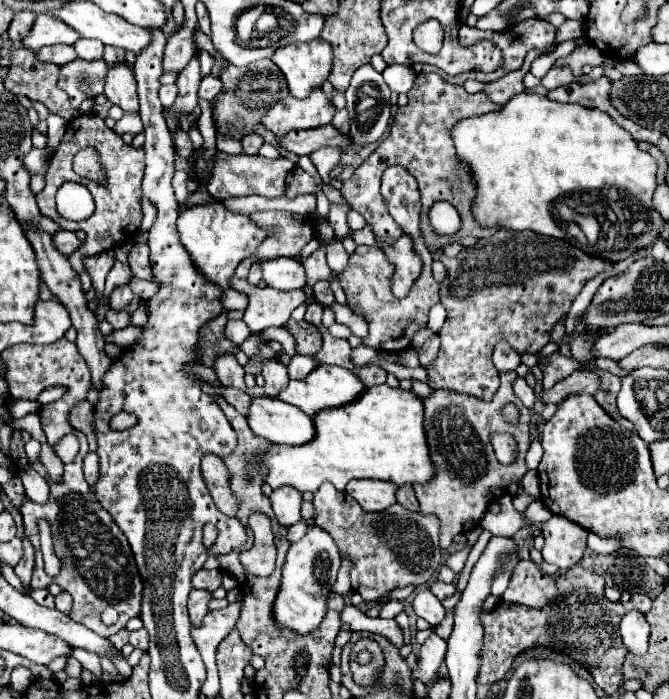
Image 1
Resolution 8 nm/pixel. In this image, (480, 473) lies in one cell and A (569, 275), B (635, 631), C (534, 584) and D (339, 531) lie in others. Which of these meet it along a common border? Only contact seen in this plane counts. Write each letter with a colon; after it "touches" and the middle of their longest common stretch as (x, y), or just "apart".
A: touches (473, 395)
B: apart
C: apart
D: touches (439, 527)

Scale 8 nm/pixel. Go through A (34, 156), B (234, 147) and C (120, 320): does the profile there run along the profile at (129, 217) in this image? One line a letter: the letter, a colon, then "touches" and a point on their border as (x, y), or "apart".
A: touches (48, 164)
B: apart
C: apart

